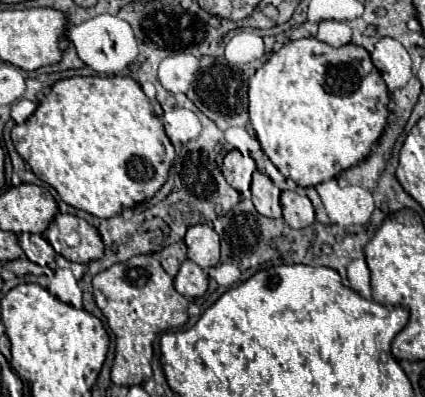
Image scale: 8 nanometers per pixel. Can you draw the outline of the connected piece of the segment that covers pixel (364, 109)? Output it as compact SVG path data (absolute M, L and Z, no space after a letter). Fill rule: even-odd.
M315 37L285 43L249 79L249 119L263 153L299 187L315 187L361 163L389 117L389 89L371 55L355 45L331 47Z

